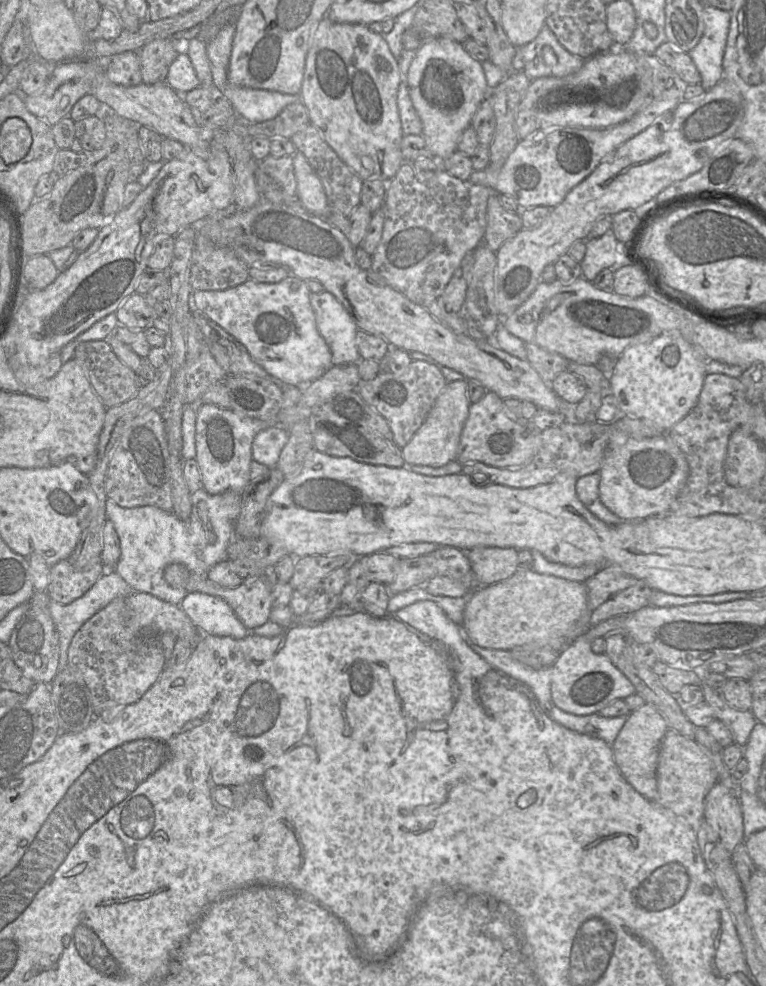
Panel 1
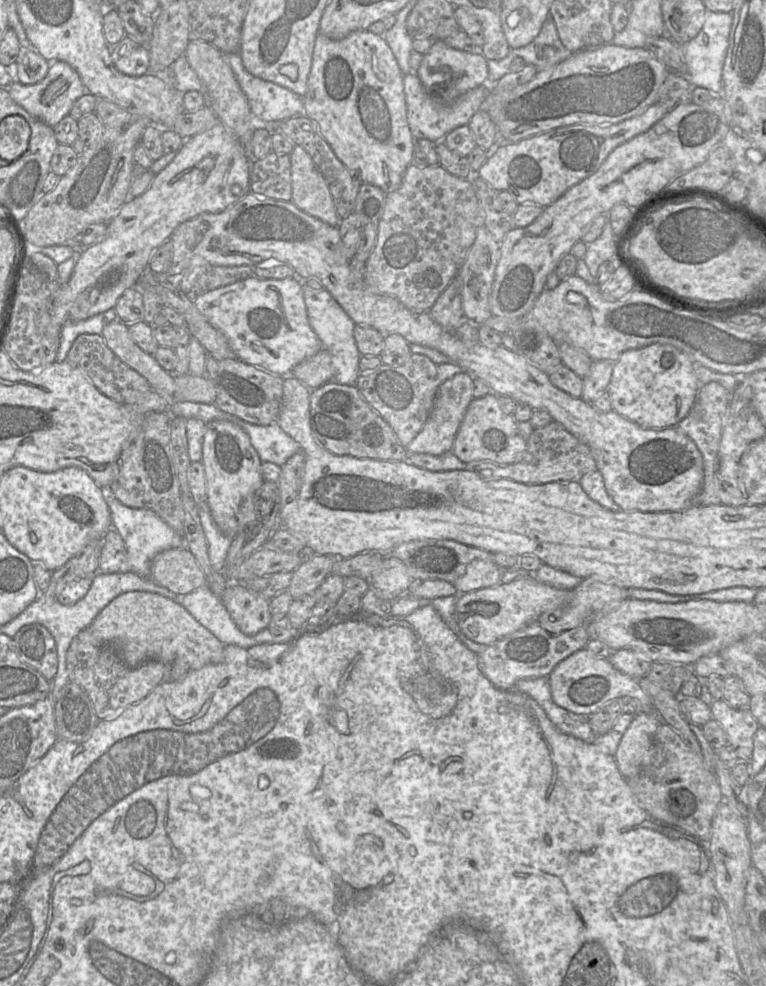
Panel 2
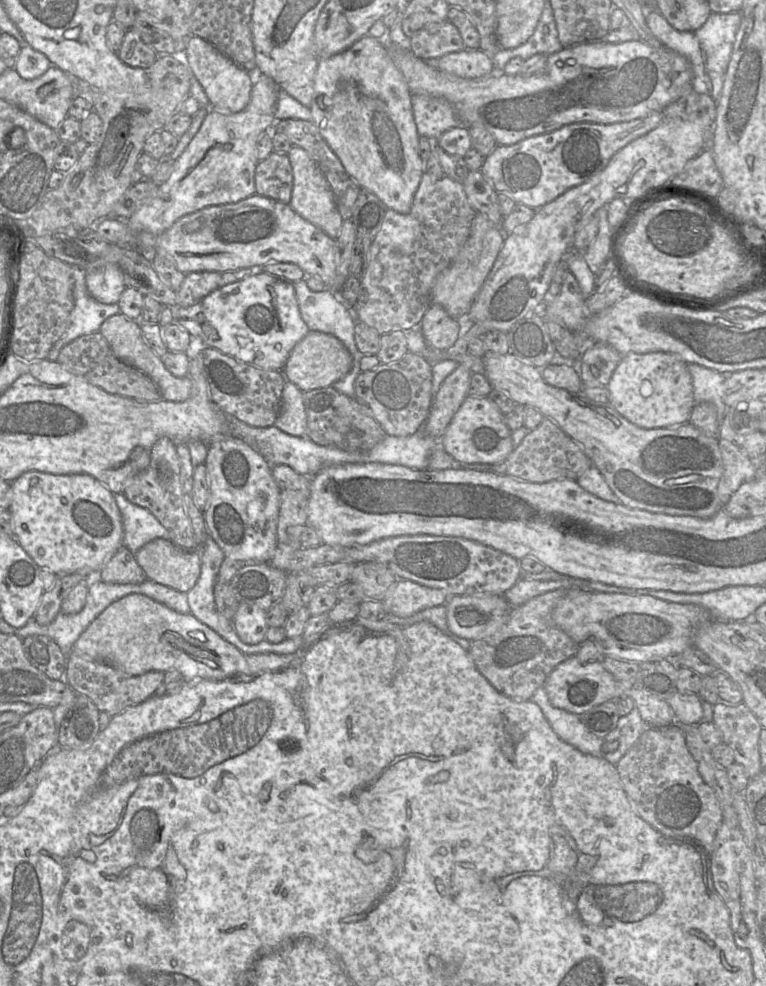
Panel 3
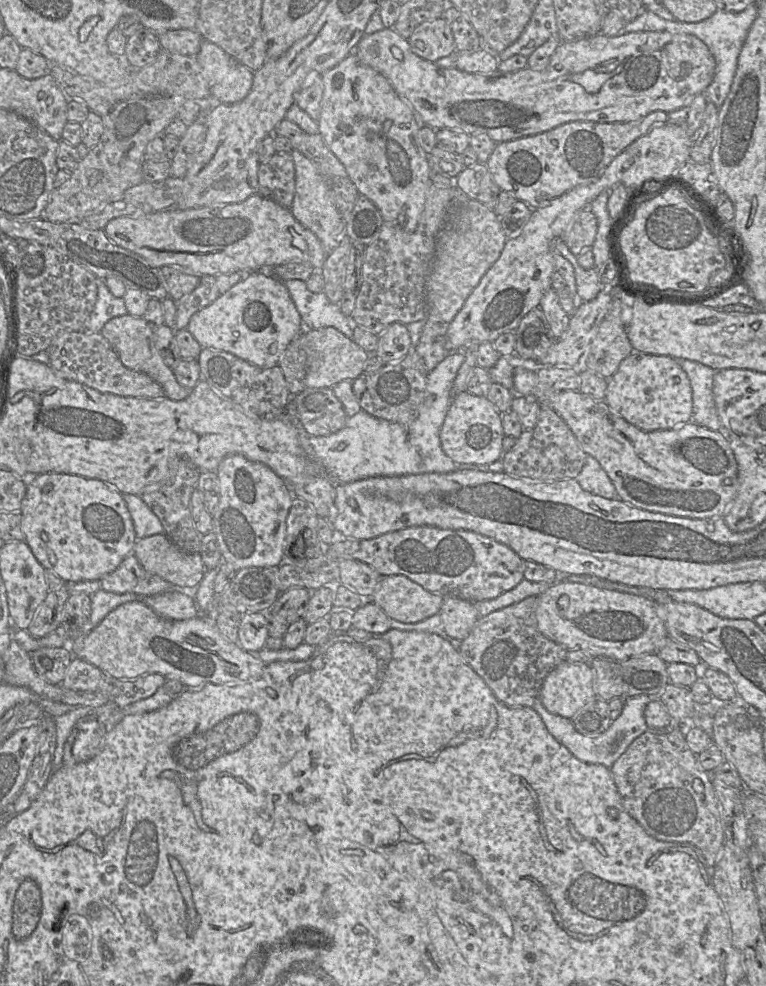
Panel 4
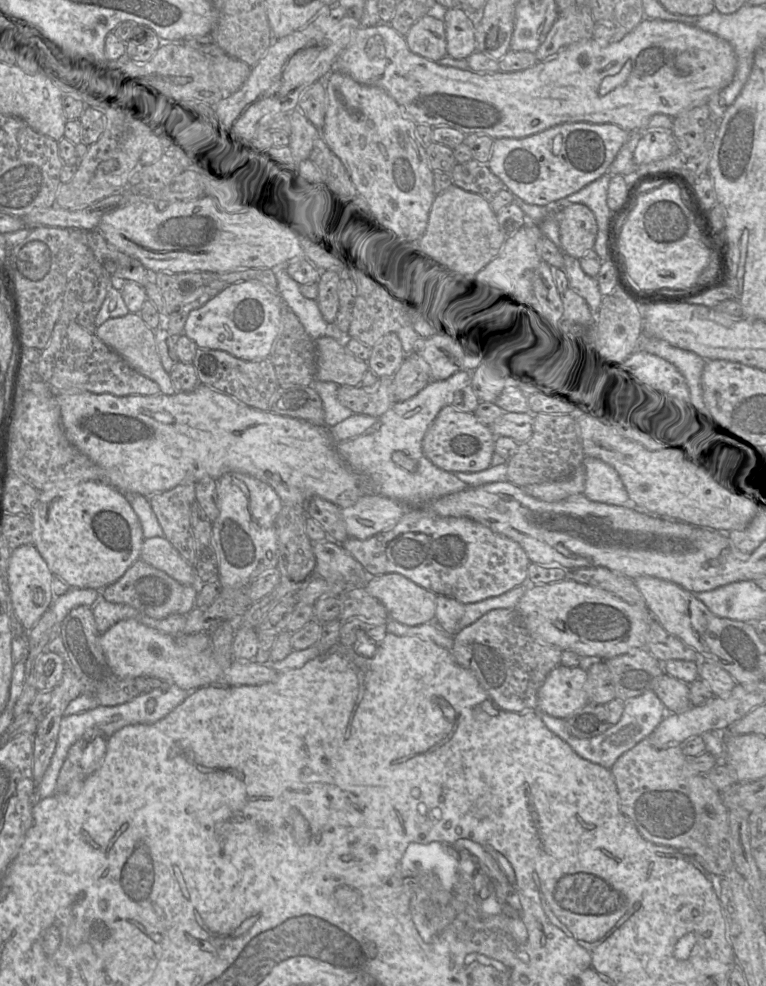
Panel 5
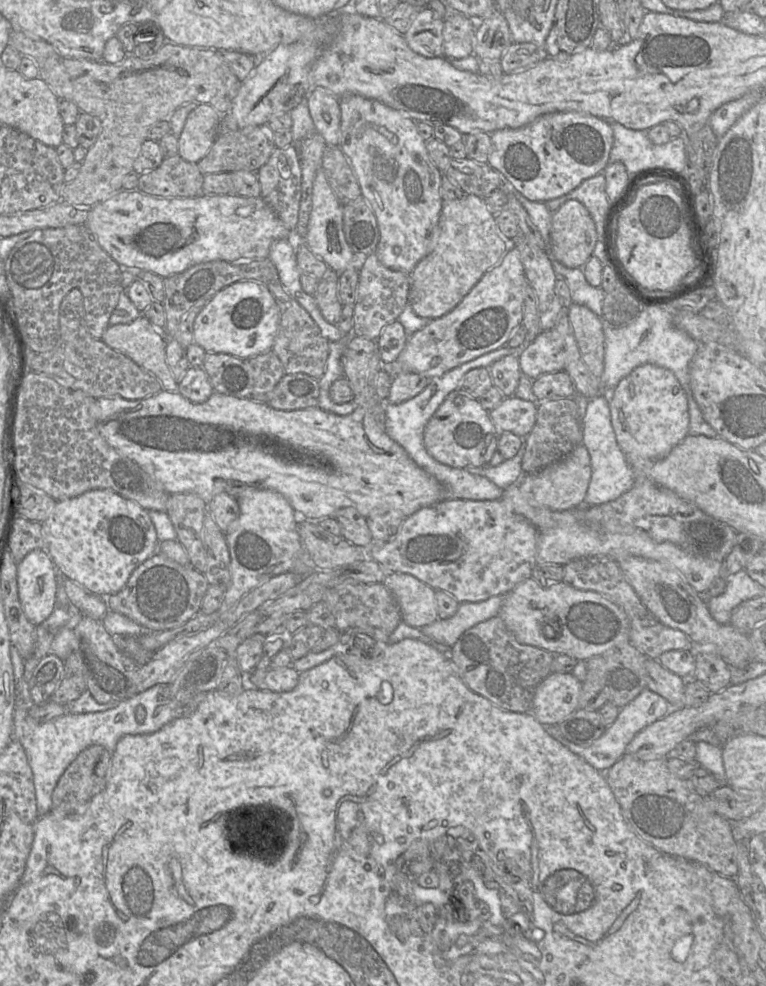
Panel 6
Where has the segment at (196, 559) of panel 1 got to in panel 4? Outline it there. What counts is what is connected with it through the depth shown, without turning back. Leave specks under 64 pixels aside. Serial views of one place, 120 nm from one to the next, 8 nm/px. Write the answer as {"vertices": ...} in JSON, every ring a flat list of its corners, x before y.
{"vertices":[[122,495,130,513,137,539,164,533,160,520,139,495]]}

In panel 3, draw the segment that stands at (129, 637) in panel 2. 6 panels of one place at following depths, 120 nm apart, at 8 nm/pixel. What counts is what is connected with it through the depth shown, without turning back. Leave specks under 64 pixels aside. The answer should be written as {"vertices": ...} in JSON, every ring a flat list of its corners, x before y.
{"vertices":[[128,594,111,603,81,633,73,645,77,653,106,664,127,675,140,675,147,671,177,670,186,681,200,679,221,680,245,674,245,654,223,639,207,625,200,622,191,613,180,614,167,606,142,594]]}

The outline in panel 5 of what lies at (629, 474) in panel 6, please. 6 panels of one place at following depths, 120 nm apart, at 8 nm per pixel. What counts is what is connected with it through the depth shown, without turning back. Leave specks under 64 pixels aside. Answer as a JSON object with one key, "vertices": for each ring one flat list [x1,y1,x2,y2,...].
{"vertices":[[584,444,583,465,586,473,584,495,588,499,636,508,617,469,595,445]]}

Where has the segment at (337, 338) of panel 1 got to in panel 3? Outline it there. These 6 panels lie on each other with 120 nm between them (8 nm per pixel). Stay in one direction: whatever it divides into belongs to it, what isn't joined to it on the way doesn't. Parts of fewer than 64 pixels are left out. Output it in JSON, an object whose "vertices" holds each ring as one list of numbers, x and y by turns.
{"vertices":[[303,279,294,282,293,286,301,317,309,328,309,331,319,331,335,336,350,352,352,357,350,370,342,379,335,382,332,386,334,388,340,388,343,392,347,392,351,396,354,396,355,379,361,372,360,361,363,356,363,354,357,349,354,340,354,326,357,321,354,314,351,309,339,298,338,293,335,293,327,288,323,291,312,291,307,287,307,284]]}

